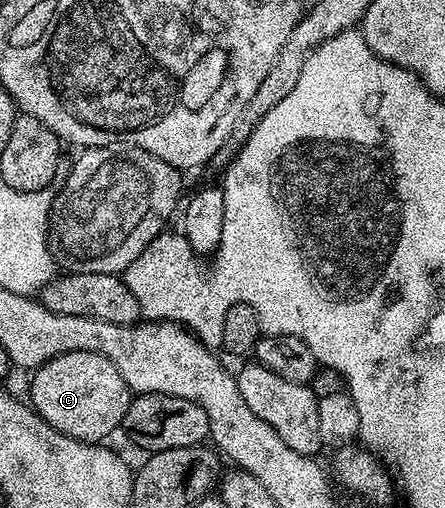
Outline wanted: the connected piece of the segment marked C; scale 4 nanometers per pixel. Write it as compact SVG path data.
M86 351L63 353L36 368L32 375L29 383L31 406L59 433L81 443L100 444L121 427L131 402L131 392L119 369L115 369L107 357Z

